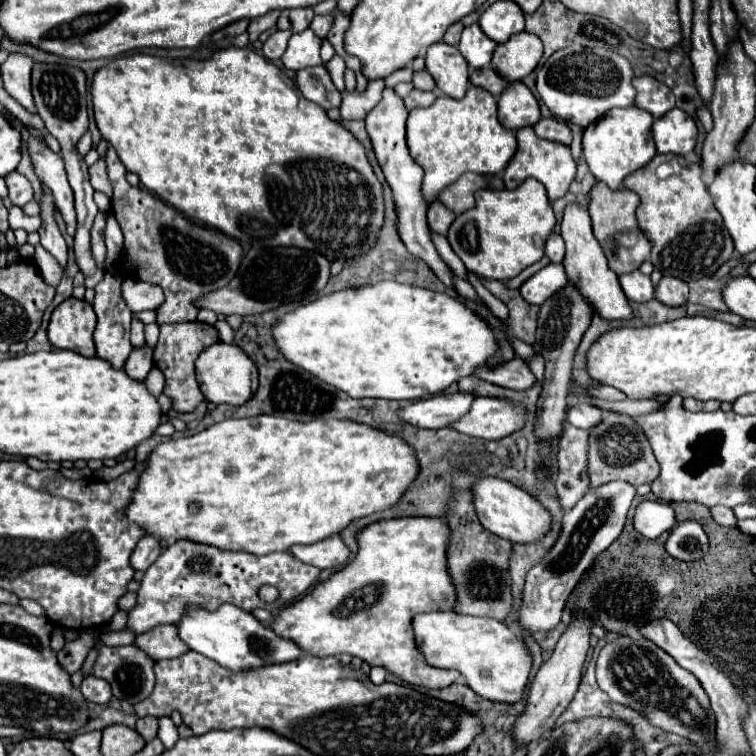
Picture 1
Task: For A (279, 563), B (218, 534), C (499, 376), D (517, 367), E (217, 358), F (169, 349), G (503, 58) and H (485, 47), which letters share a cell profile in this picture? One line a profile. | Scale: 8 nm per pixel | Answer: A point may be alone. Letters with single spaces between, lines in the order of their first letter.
A
B
C D
E
F
G
H

